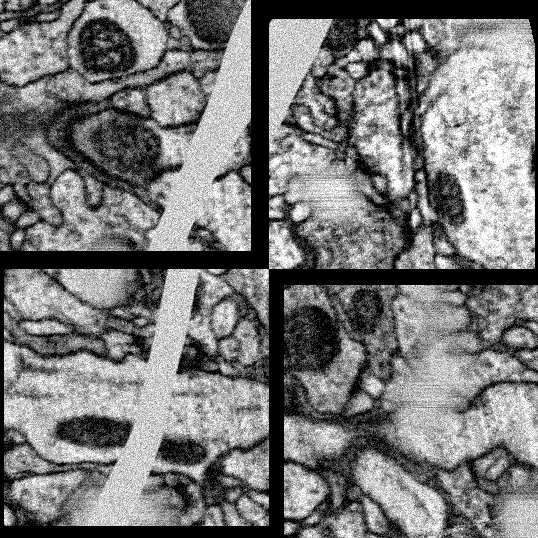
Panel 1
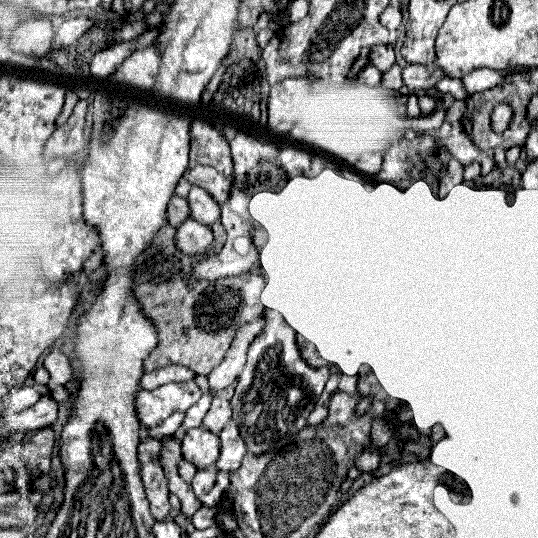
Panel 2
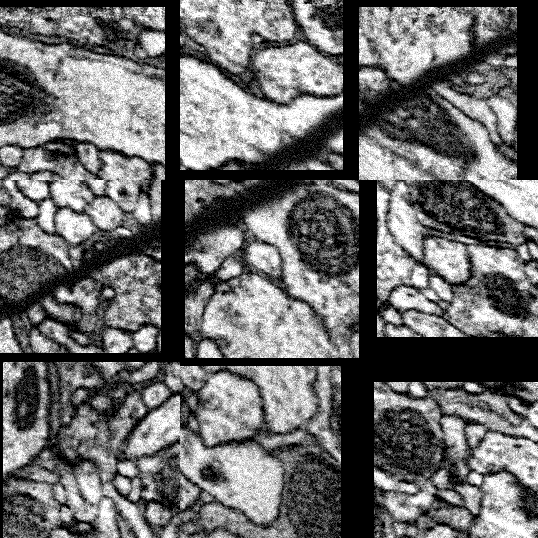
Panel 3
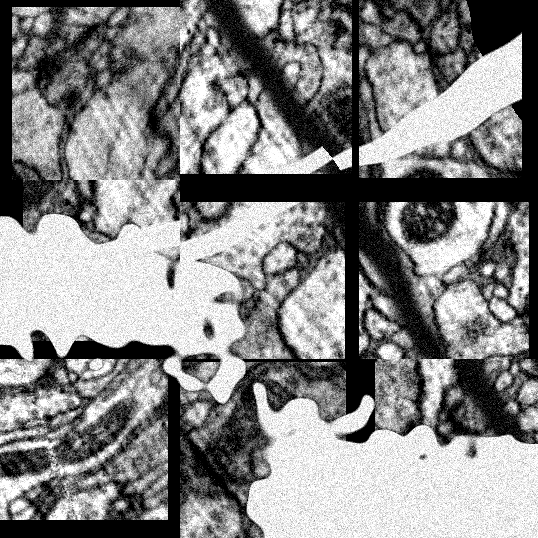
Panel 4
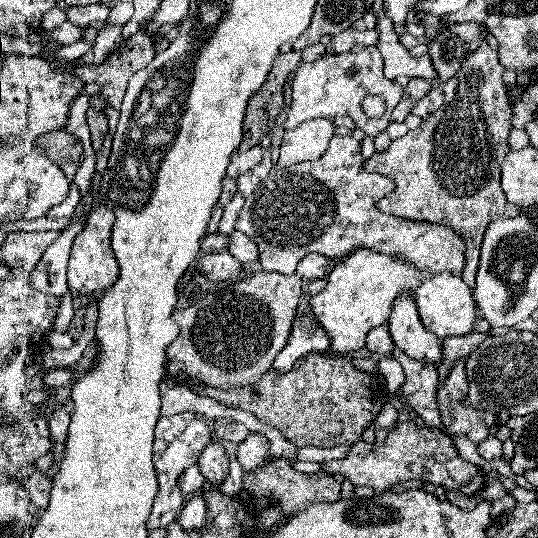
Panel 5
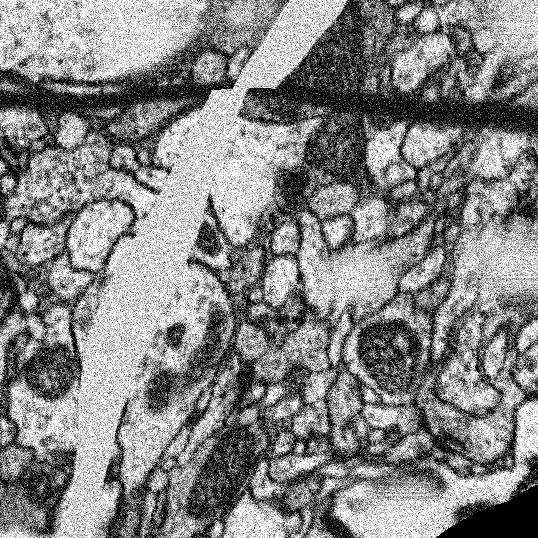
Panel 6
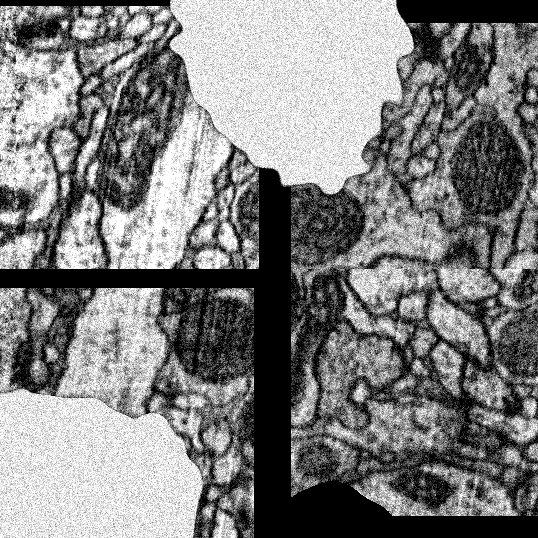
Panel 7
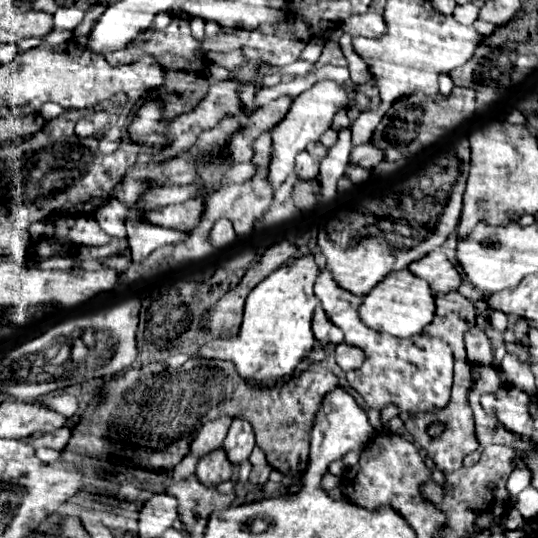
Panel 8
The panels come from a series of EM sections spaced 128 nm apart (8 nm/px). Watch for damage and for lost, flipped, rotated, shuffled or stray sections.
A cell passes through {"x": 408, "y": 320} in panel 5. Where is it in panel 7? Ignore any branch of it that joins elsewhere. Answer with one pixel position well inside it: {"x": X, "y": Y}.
{"x": 468, "y": 333}

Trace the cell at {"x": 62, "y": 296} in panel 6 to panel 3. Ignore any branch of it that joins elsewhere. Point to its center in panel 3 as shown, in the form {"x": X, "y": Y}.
{"x": 322, "y": 233}

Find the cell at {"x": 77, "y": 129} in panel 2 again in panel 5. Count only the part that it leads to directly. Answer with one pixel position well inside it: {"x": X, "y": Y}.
{"x": 66, "y": 152}

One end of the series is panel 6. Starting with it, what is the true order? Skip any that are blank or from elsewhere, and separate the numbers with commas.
6, 8, 4, 1, 5, 7, 3, 2

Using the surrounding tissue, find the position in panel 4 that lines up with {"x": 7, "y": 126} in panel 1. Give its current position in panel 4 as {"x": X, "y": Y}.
{"x": 328, "y": 85}

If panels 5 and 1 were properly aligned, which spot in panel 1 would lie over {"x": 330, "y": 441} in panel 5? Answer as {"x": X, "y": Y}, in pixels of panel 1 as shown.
{"x": 380, "y": 222}

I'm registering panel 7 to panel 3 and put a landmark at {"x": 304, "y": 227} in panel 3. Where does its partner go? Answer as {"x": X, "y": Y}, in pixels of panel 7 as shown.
{"x": 310, "y": 245}

